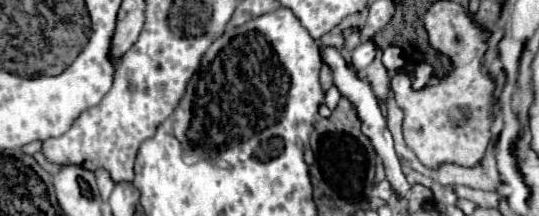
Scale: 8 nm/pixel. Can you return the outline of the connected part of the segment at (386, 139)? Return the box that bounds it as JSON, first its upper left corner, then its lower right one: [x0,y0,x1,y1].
[321,45,411,199]

